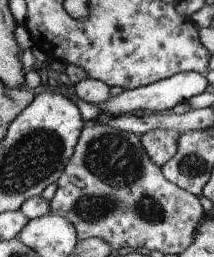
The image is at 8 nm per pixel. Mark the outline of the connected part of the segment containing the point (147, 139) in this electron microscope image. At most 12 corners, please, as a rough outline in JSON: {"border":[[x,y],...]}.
{"border":[[155,128],[140,135],[147,155],[161,167],[180,133]]}

